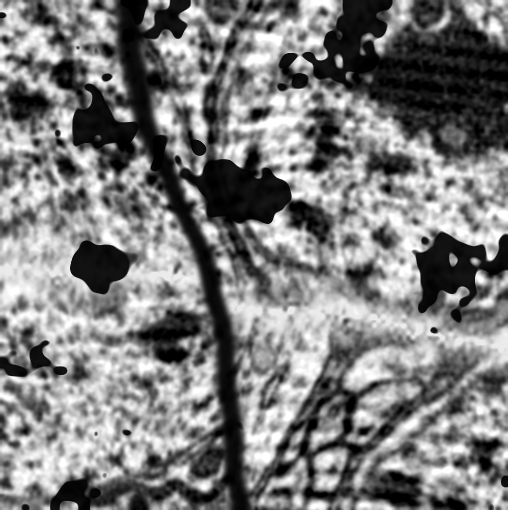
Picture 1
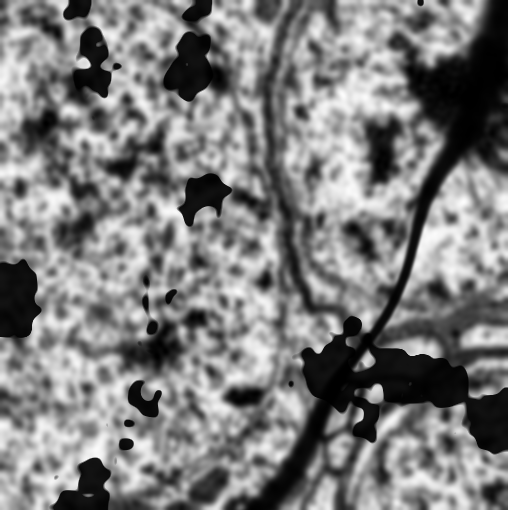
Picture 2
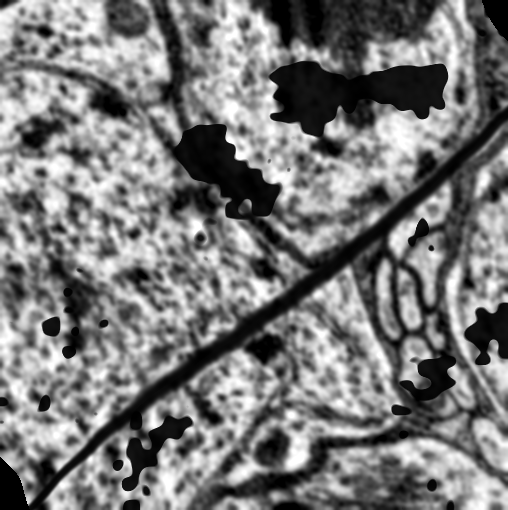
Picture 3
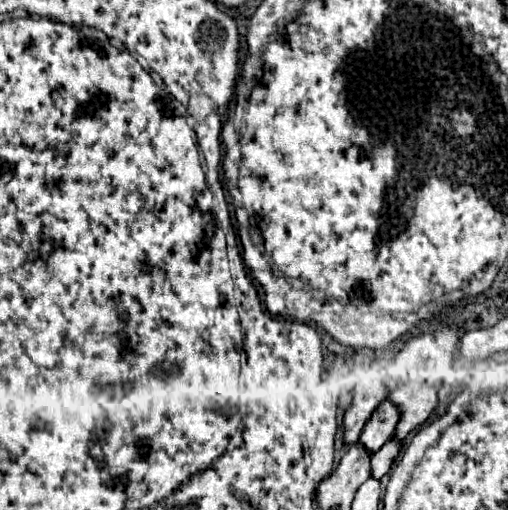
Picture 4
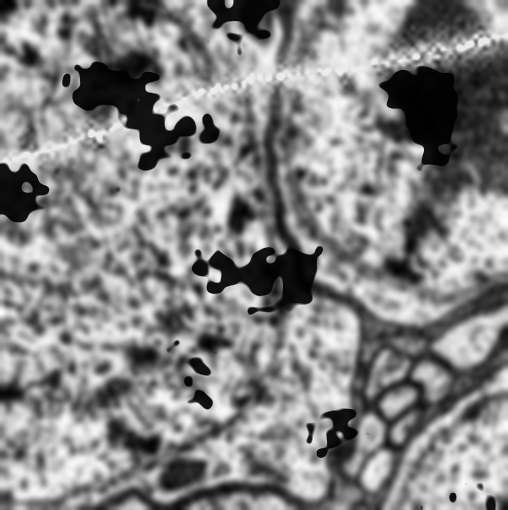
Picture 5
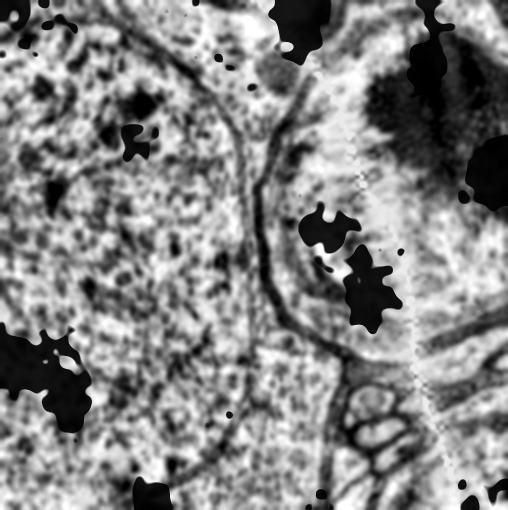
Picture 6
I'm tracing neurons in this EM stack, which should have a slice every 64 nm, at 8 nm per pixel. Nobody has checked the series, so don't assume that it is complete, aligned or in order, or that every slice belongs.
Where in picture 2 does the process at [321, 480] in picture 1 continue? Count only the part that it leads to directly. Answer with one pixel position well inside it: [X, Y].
[341, 446]

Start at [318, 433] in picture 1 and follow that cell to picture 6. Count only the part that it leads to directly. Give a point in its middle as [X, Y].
[372, 436]

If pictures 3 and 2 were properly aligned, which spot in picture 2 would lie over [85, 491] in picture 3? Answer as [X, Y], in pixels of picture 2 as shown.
[0, 392]

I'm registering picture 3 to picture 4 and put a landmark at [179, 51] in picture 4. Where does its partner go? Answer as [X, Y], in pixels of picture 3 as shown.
[103, 47]

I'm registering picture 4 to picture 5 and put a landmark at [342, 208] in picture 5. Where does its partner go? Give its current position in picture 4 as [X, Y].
[310, 242]

